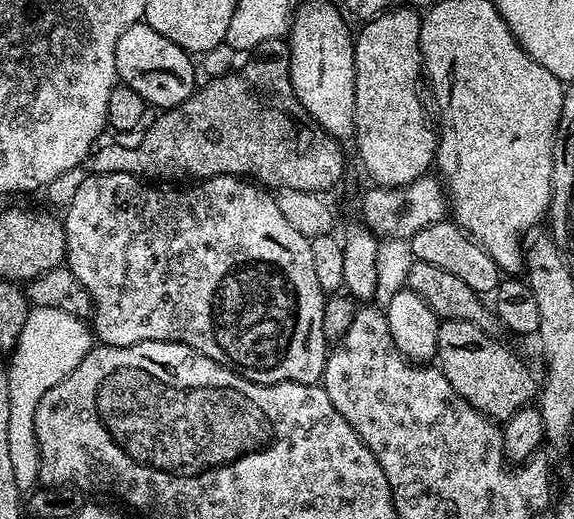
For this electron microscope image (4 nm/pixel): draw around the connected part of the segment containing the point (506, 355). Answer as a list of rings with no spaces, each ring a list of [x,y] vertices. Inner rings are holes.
[[[451,318],[439,321],[436,362],[448,384],[452,384],[452,388],[472,404],[472,408],[487,418],[505,420],[517,410],[527,409],[533,398],[535,401],[536,378],[534,382],[533,372],[494,336],[476,324]]]

